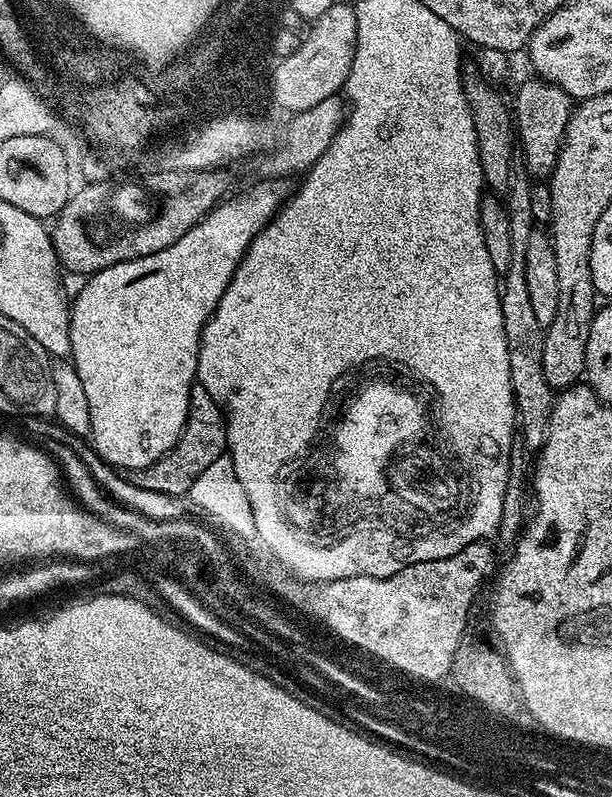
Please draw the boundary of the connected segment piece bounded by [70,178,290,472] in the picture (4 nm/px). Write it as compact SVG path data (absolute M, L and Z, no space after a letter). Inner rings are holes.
M260 178L257 184L249 186L245 192L229 195L220 201L216 207L211 208L201 220L196 223L174 246L166 246L166 250L158 250L158 254L146 254L146 258L138 258L130 262L118 262L106 270L96 272L83 281L80 293L74 296L70 304L72 317L70 318L70 346L72 347L70 359L72 365L78 370L78 378L82 378L82 387L90 405L90 430L92 435L90 442L94 444L97 454L108 464L137 472L148 468L154 462L161 459L180 440L184 429L184 423L188 417L188 403L190 402L190 390L196 380L196 367L198 366L198 354L200 353L200 335L204 333L206 322L214 314L234 270L239 266L240 259L246 254L250 242L256 233L280 211L286 197L289 195L289 181L284 178Z

